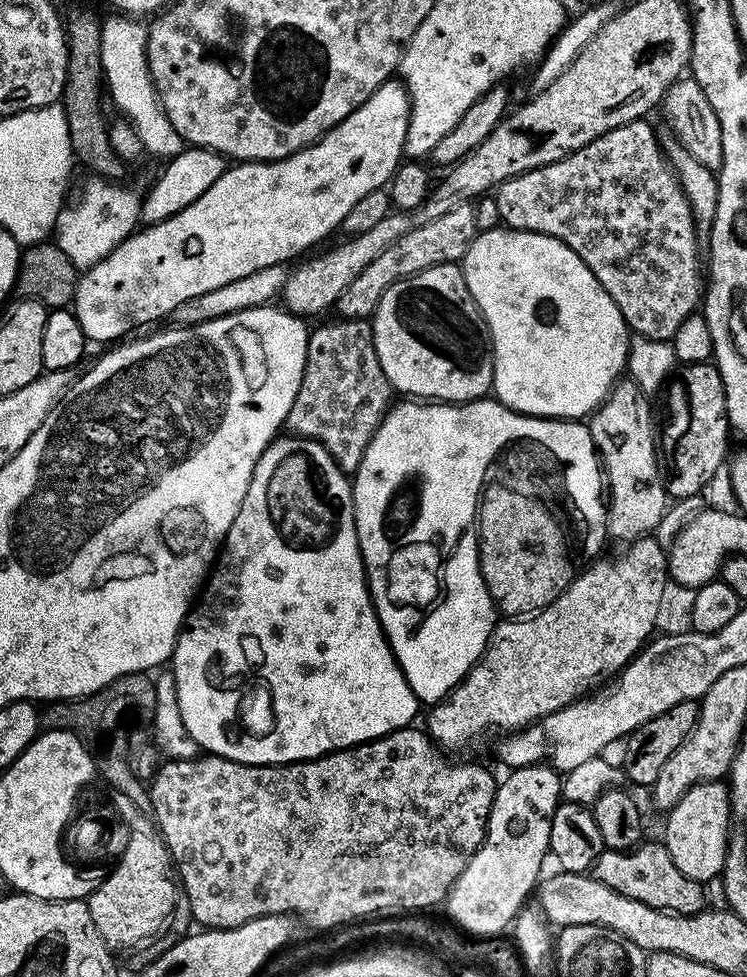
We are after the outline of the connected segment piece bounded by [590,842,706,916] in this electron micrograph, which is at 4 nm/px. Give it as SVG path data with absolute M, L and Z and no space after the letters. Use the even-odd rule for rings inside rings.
M641 842L626 852L601 852L590 869L591 875L595 876L598 882L606 882L610 890L618 890L618 894L626 894L626 898L646 902L646 906L654 906L663 912L693 916L696 912L705 911L705 885L694 878L686 878L686 874L682 874L682 870L674 866L674 858L670 858L662 842L648 843Z

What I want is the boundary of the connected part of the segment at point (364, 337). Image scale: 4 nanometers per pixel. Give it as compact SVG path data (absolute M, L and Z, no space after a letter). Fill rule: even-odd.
M343 318L337 321L329 328L311 329L302 386L298 386L294 406L290 406L286 428L289 433L317 440L326 446L342 471L355 474L370 438L374 438L376 425L393 403L394 389L382 374L371 323Z

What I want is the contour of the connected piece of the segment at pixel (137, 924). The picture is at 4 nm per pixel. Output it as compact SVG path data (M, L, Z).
M117 795L115 799L115 811L128 828L126 850L108 877L87 897L86 903L100 937L109 948L119 950L136 948L159 934L160 927L176 908L178 884L174 879L172 855L168 853L160 829L137 804L130 802L130 798Z

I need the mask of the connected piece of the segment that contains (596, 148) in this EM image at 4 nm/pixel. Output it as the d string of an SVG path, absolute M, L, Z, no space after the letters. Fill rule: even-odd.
M642 119L618 126L558 162L550 162L546 166L523 172L514 178L505 180L495 189L494 195L498 202L498 214L507 227L517 228L523 232L537 232L553 236L566 246L570 246L570 250L574 250L574 254L578 254L578 258L582 258L582 262L586 262L586 266L590 266L594 278L598 278L598 282L602 282L606 294L610 294L610 298L614 298L622 318L635 335L646 336L651 340L671 341L678 326L682 326L682 322L686 322L686 318L690 318L702 304L702 244L696 241L698 225L696 219L692 217L690 202L684 191L680 189L680 182L676 179L675 172L672 171L661 141L659 139L656 141L656 132L648 123L647 119Z

